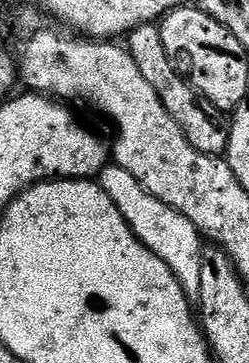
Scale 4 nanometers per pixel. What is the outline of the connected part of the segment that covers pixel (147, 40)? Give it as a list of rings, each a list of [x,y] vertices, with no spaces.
[[[143,23],[130,32],[126,37],[126,46],[130,57],[134,57],[134,65],[138,65],[138,70],[142,77],[146,77],[150,89],[158,93],[166,113],[174,117],[178,129],[198,149],[198,153],[207,155],[223,156],[228,150],[228,129],[225,112],[219,111],[205,95],[195,91],[191,83],[180,76],[174,69],[170,57],[166,57],[166,45],[162,45],[162,33],[156,23]]]

